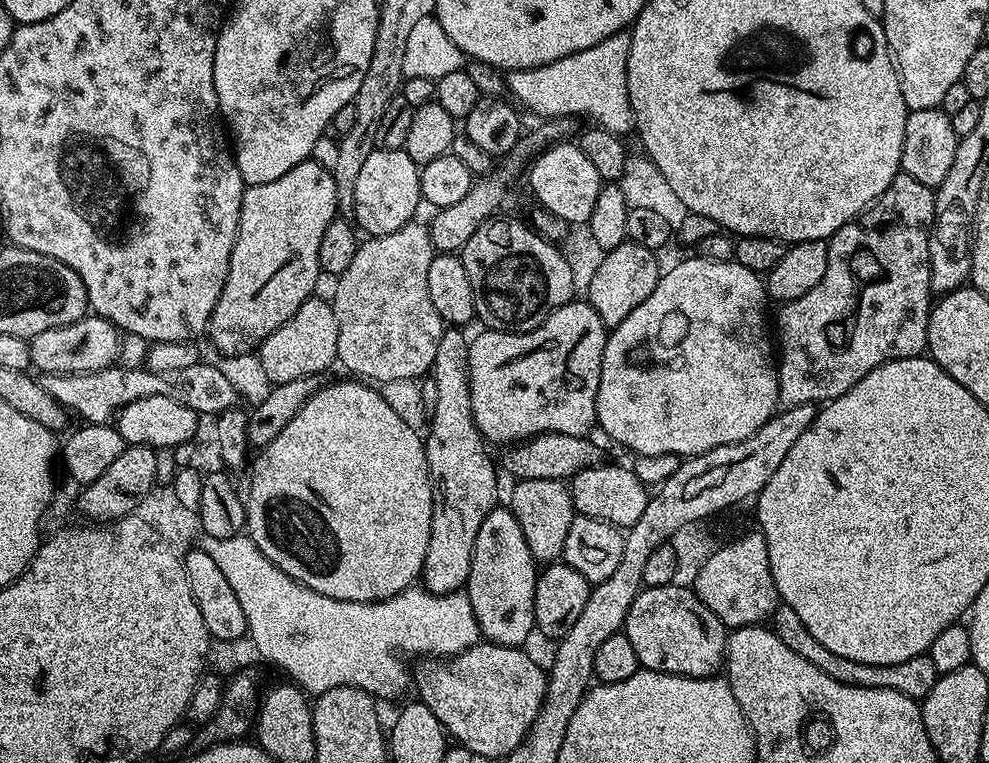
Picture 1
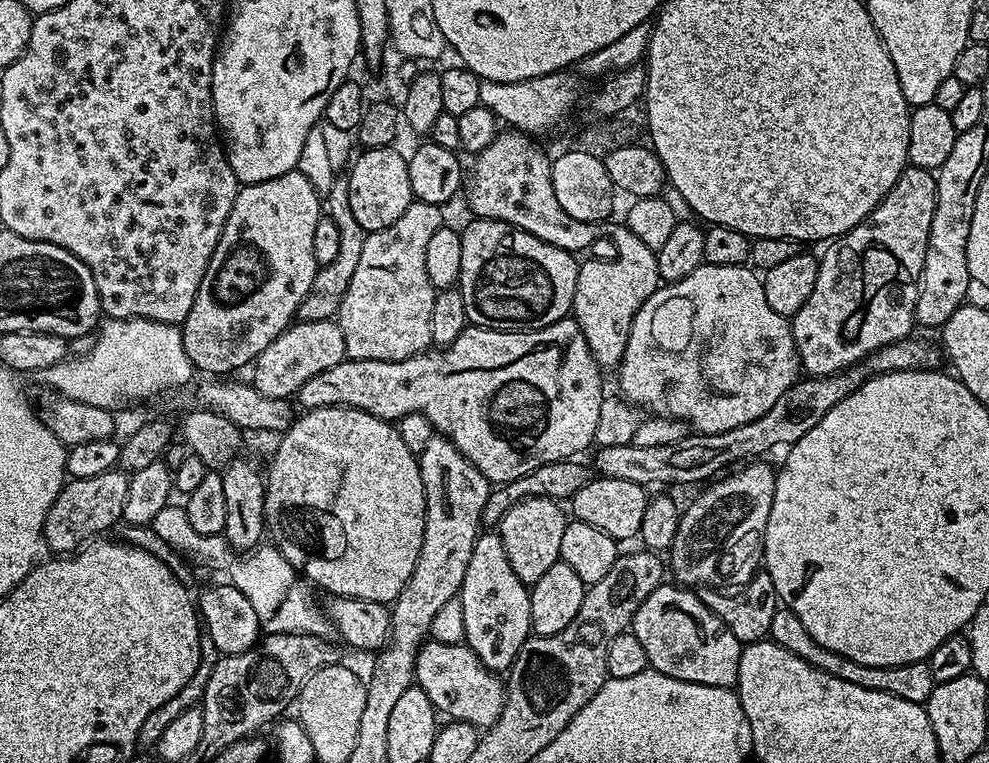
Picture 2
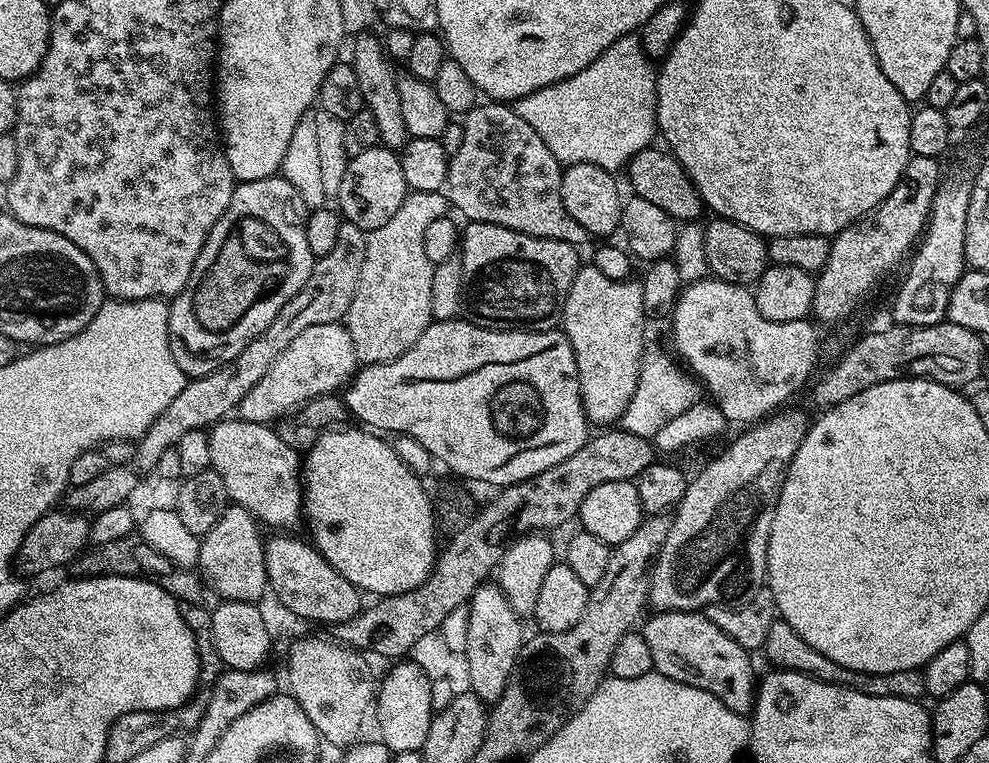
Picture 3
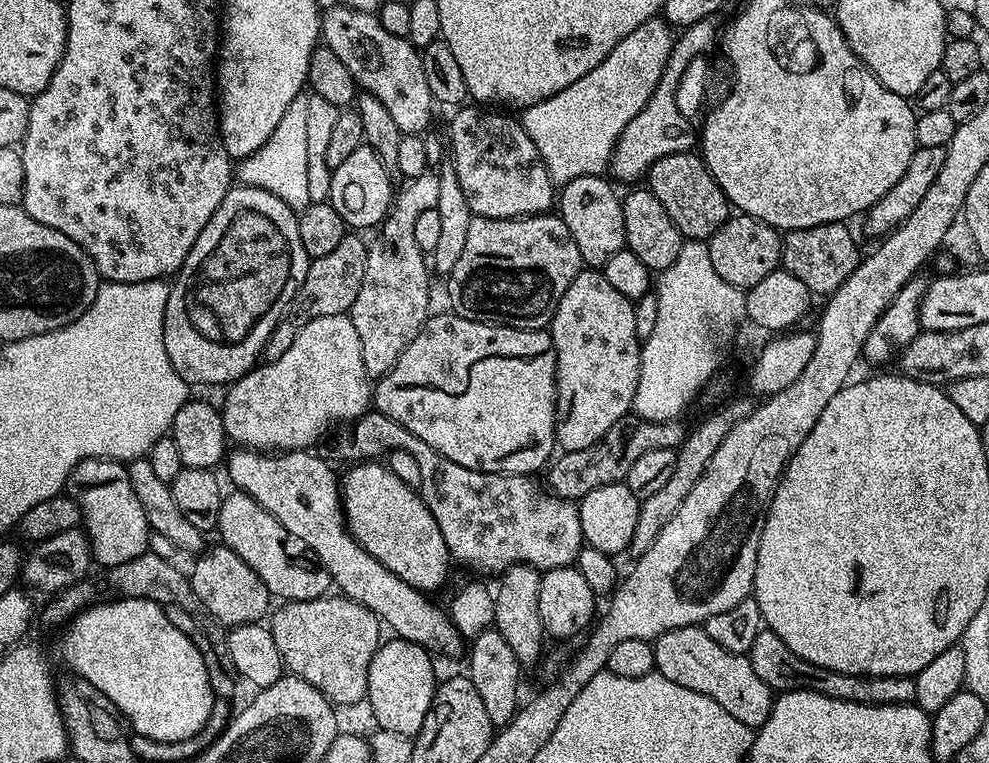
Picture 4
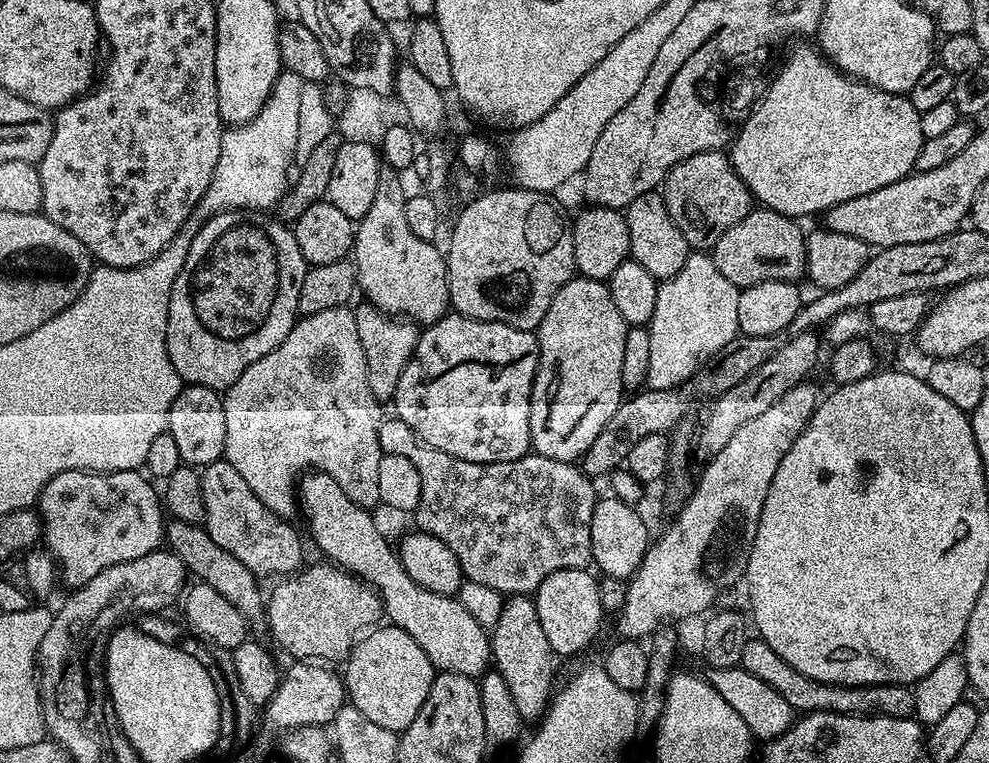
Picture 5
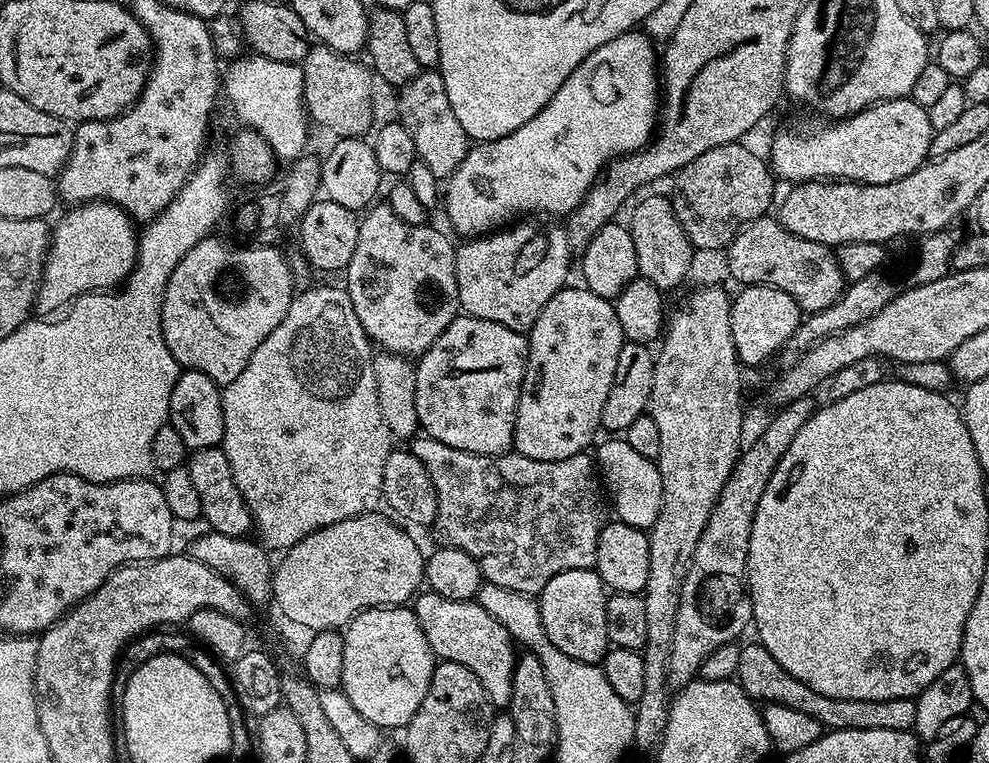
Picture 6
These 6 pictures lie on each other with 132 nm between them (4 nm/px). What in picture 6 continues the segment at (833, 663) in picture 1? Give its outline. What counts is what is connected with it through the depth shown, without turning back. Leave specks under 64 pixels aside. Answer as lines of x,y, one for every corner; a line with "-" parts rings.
758,642
744,644
738,654
738,670
735,679
742,690
754,702
781,704
790,710
802,710
802,714
810,714
814,722
818,722
825,730
902,730
912,732
914,717
918,715
918,706
913,698
890,698
870,702
854,698
826,698
826,694
818,694
818,690
810,690
806,682
794,678
794,674
786,674
782,666
778,666
774,654
766,650

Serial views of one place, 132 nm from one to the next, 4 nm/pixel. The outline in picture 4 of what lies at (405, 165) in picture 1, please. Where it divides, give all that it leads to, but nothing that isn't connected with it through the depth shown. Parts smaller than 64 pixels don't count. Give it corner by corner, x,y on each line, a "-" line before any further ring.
362,147
354,150
354,154
349,154
342,162
342,166
331,169
330,188
327,203
334,206
334,210
338,210
338,214
342,214
345,225
352,230
360,230
356,228
372,228
384,223
384,219
388,216
388,210
392,207
394,199
393,176
388,173
386,166
382,166
382,158
378,158
378,154
374,154
374,150
370,147

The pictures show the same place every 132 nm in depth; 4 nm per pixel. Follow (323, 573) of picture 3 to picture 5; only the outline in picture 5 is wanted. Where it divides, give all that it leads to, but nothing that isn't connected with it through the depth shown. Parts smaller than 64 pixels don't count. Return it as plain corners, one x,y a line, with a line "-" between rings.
221,458
210,462
199,469
199,473
202,494
206,498
206,518
202,527
208,531
210,538
214,538
214,542
218,542
218,546
222,546
222,550
234,554
234,558
238,558
238,562
242,562
242,566
258,578
284,578
305,563
300,536
288,525
291,523
285,517
274,514
274,510
262,506
262,498
246,486
242,474
238,474
228,460

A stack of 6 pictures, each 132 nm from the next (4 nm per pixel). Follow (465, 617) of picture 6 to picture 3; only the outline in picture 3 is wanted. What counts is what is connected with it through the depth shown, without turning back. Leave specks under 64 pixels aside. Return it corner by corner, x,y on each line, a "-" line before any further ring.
225,418
213,424
208,432
210,438
210,458
212,459
211,471
217,472
222,478
222,482
226,482
226,490
228,491
229,501
233,504
240,504
246,510
250,510
250,514
256,517
261,525
276,528
272,530
292,530
296,523
301,523
302,513
304,511
304,489
302,487
302,456
299,451
290,446
286,446
286,442
282,442
282,438
278,438
275,427
267,424
259,424
258,422
250,422
249,420
241,420
239,418

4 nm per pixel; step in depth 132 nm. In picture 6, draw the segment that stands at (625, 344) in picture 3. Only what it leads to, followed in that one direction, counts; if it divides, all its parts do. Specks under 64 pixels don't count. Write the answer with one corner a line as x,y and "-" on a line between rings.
565,286
560,288
558,294
554,294
554,298
550,298
550,302
546,302
546,306
542,306
542,314
538,314
538,322
534,322
532,331
527,333
528,361
522,378
518,406
516,407
516,421
514,422
514,438
512,442
515,451
519,452
521,456
534,458
542,462
554,462
562,458
570,458
574,454
585,451
589,447
587,444
595,438
596,431
601,431
602,406
606,406
606,398
610,395
610,386
614,382
614,370
618,370
618,354
622,350
624,343
626,343
622,334
622,326
618,326
615,303
606,298
598,298
598,294
594,294
589,288
583,286
572,287

